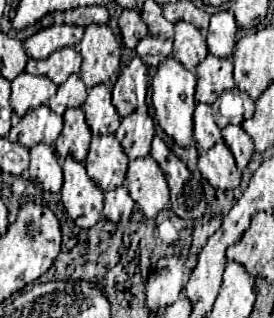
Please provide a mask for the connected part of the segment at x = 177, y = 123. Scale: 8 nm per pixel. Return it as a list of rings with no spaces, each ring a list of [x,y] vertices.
[[[166,57],[154,79],[152,79],[152,103],[156,109],[156,117],[160,127],[166,131],[166,135],[170,135],[180,147],[190,147],[194,143],[192,139],[192,115],[194,115],[194,87],[196,87],[196,75],[188,69],[184,69],[184,65],[180,65],[174,57]]]

